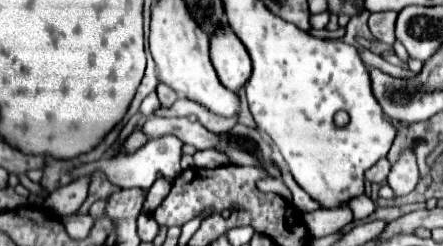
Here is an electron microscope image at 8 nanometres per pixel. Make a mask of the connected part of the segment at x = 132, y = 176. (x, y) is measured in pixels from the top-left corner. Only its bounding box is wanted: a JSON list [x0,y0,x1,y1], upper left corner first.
[85,136,183,190]

